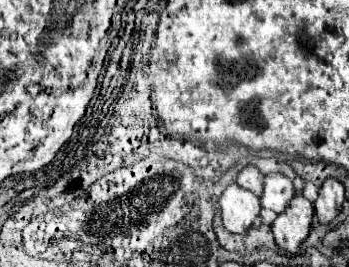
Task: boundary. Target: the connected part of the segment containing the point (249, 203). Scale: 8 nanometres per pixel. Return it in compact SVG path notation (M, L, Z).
M231 184L225 188L219 200L219 208L221 208L223 226L233 234L247 232L255 224L261 212L259 198L237 184Z

